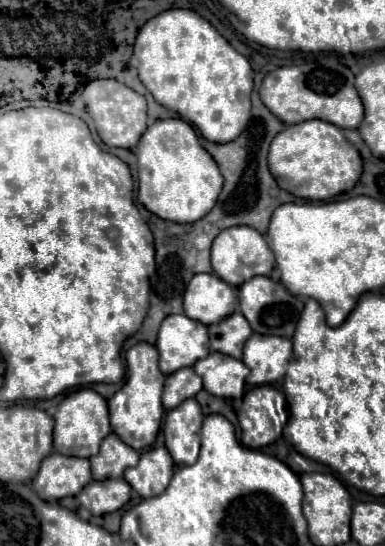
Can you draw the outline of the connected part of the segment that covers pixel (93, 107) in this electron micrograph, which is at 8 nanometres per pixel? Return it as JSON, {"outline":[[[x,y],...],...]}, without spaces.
{"outline":[[[94,79],[82,91],[82,99],[86,103],[86,111],[96,123],[100,139],[108,147],[124,147],[124,149],[136,147],[138,139],[146,131],[146,99],[142,95],[118,83],[116,79]]]}

